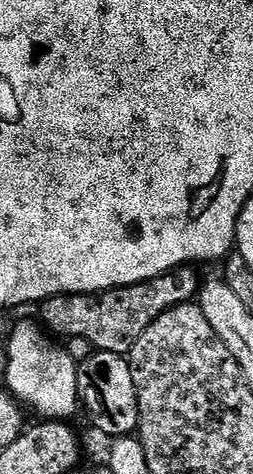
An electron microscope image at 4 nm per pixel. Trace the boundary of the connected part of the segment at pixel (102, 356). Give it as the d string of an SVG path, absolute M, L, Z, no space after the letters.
M92 352L89 359L78 362L77 387L81 409L91 416L91 421L107 439L130 437L139 427L137 387L133 387L130 360L122 353Z

